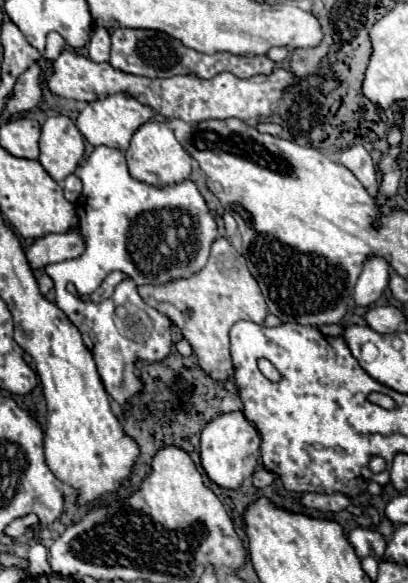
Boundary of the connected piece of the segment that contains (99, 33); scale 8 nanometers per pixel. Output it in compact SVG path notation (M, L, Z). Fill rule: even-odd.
M102 26L94 28L94 32L90 36L88 52L94 62L106 62L110 58L110 34L106 28L102 28Z

